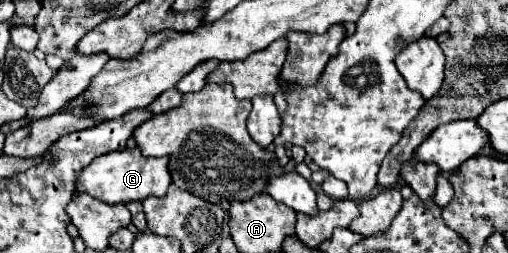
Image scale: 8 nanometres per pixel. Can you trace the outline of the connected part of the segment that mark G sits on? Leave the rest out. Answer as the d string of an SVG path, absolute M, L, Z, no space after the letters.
M126 148L120 152L104 154L92 160L92 164L88 164L84 172L80 172L80 176L76 178L76 194L92 194L92 198L106 204L120 204L120 202L126 204L134 200L142 202L146 196L164 196L172 182L168 172L168 160L170 160L168 156L144 158L138 148L134 150Z

